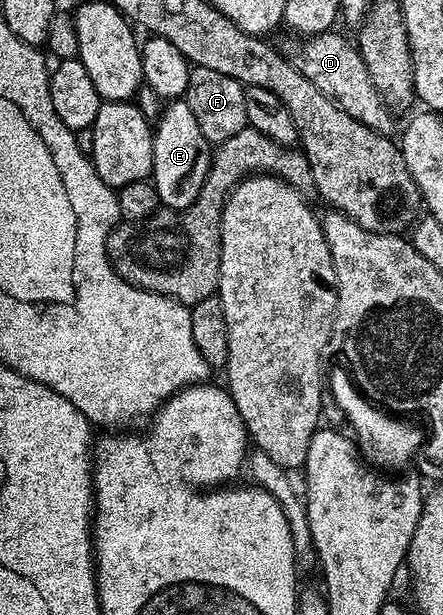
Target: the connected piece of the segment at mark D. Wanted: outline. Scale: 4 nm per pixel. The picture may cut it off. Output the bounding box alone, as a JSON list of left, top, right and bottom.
[295,30,394,133]

